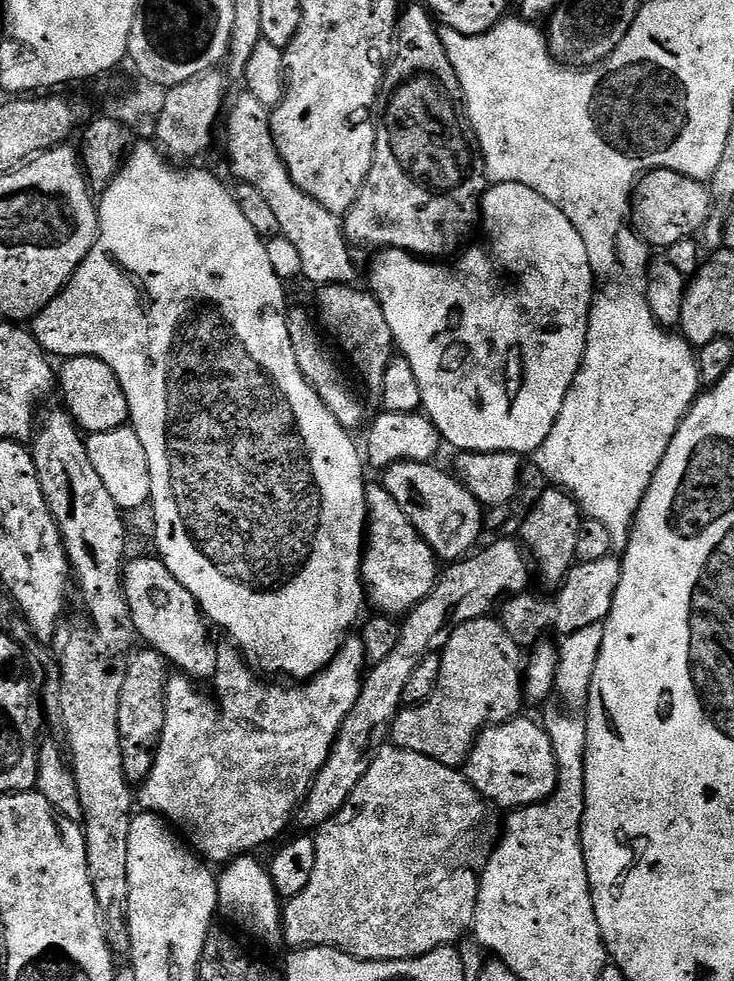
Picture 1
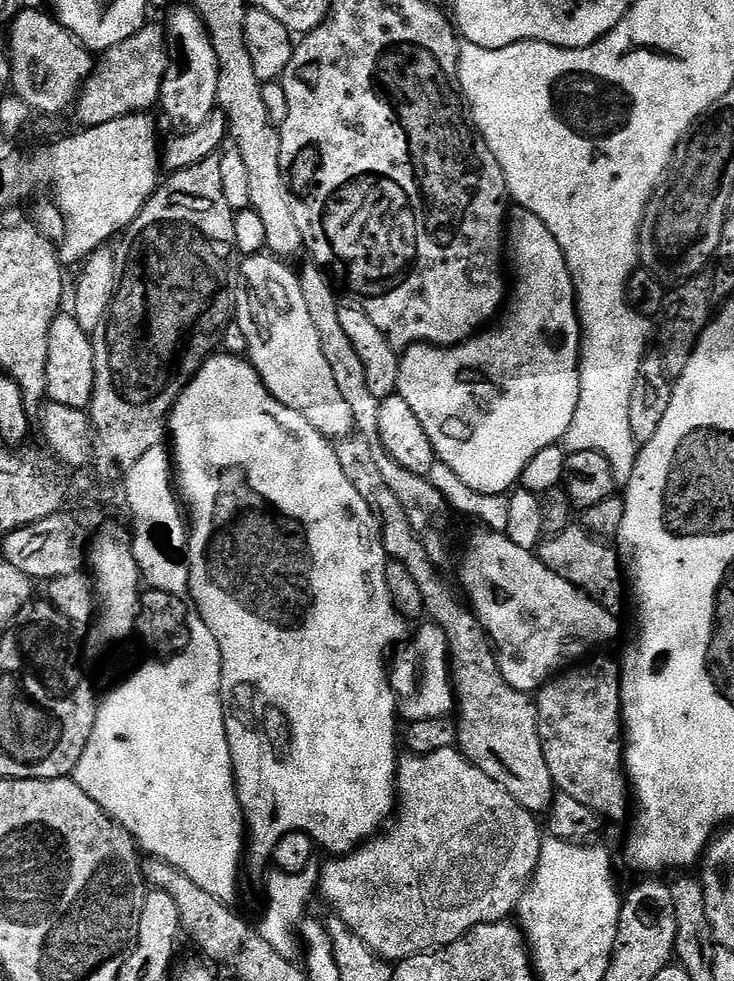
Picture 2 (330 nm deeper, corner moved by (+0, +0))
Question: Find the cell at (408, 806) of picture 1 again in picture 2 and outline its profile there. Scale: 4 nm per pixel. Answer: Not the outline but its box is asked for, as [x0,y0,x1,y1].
[318,747,542,962]

